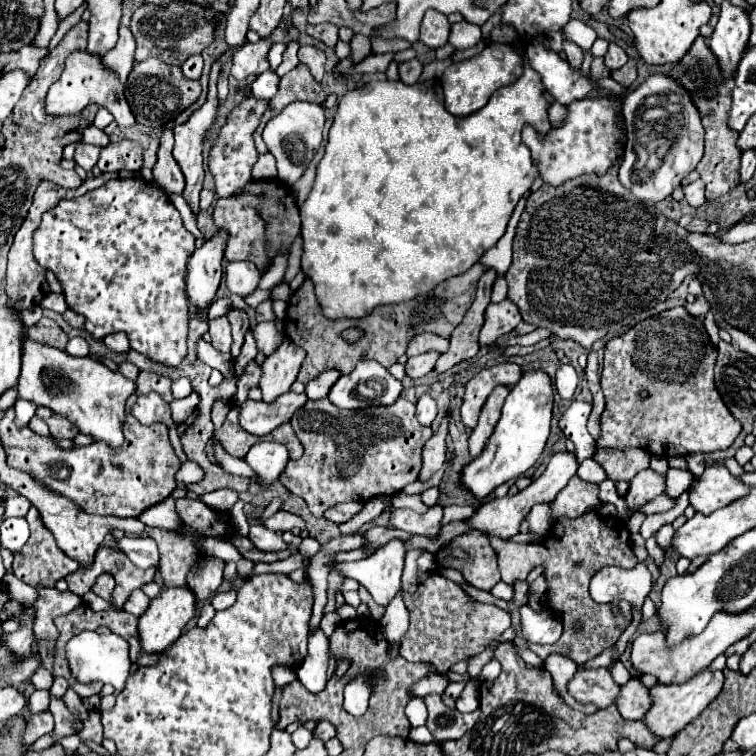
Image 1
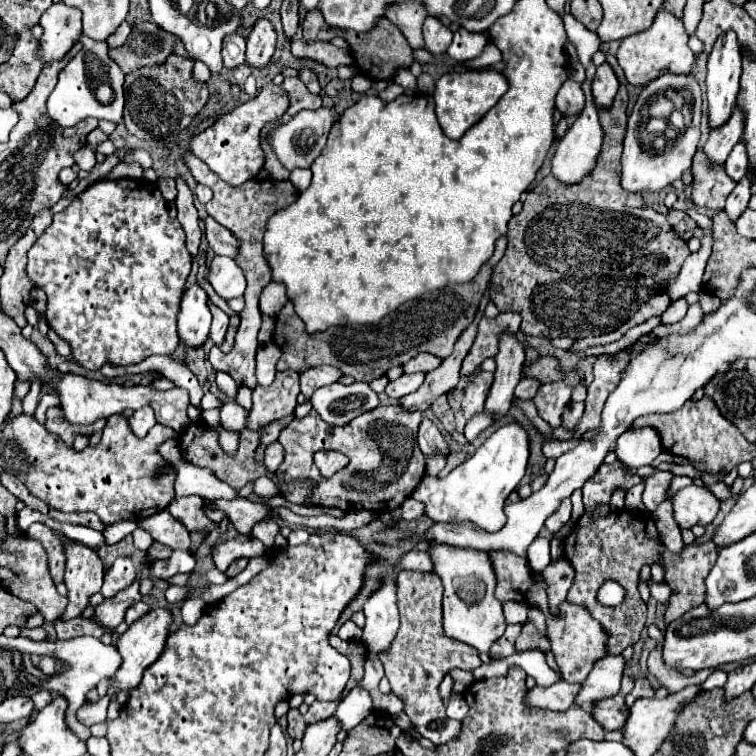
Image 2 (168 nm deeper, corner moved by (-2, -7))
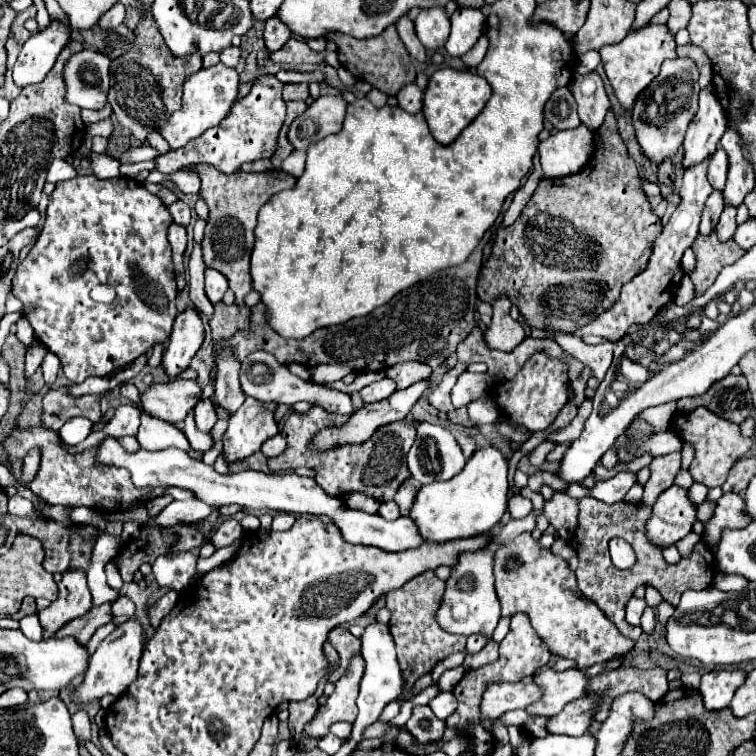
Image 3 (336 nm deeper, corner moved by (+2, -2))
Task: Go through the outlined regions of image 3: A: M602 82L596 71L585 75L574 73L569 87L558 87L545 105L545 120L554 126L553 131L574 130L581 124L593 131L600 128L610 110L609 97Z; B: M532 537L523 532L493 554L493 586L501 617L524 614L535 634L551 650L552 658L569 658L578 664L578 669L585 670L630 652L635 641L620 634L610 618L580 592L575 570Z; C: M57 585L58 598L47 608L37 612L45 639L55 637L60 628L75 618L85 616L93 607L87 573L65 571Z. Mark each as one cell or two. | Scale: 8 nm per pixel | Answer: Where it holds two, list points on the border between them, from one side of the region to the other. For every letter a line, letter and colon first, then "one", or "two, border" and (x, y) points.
A: two, border (569, 87), (569, 91), (575, 100), (576, 112), (581, 123)
B: one
C: one

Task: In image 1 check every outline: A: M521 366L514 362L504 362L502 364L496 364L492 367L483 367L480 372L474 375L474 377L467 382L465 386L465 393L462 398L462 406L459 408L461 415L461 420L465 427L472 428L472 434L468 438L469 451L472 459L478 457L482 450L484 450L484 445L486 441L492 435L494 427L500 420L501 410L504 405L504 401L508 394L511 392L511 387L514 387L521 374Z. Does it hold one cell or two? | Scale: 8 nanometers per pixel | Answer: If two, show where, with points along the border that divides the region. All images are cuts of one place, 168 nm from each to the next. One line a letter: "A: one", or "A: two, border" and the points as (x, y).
A: two, border (510, 387), (499, 384), (487, 396), (479, 411), (473, 429)

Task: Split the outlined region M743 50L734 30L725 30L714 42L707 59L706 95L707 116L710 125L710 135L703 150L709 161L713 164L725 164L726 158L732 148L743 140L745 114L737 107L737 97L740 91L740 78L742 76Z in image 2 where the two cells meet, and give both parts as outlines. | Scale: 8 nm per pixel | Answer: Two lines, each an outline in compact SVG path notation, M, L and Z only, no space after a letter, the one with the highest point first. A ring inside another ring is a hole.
M725 30L714 42L707 59L706 95L707 116L710 128L720 127L732 114L733 107L737 106L737 97L740 91L742 76L743 50L734 30Z
M733 107L730 118L720 127L711 128L703 150L713 164L725 164L732 148L743 140L745 114L740 107Z

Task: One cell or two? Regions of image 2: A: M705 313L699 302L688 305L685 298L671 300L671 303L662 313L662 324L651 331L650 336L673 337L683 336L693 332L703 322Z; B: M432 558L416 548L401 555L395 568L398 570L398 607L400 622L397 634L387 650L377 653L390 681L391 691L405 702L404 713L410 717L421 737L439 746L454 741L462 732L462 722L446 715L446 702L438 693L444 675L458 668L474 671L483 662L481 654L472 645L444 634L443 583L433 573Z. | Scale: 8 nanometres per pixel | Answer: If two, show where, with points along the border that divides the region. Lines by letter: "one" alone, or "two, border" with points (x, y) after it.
A: two, border (689, 306), (686, 309), (685, 315), (679, 320), (673, 323), (662, 324)
B: two, border (398, 571), (408, 569), (419, 572), (432, 572)

